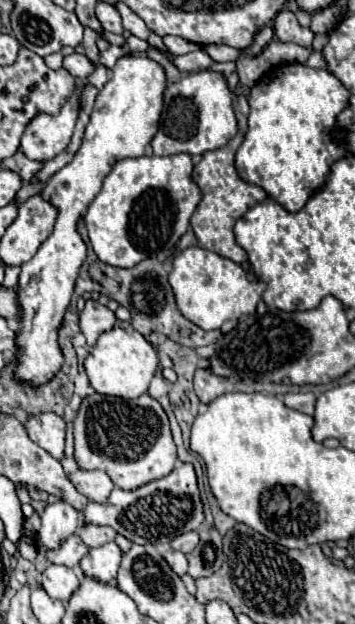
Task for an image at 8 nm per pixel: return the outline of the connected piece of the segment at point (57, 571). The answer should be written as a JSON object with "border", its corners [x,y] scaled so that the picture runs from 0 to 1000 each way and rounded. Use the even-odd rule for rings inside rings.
{"border":[[[141,904],[118,920],[113,920],[113,936],[135,949],[141,958],[152,962],[192,962],[197,952],[220,942],[220,923],[208,913],[186,907],[158,907]]]}

